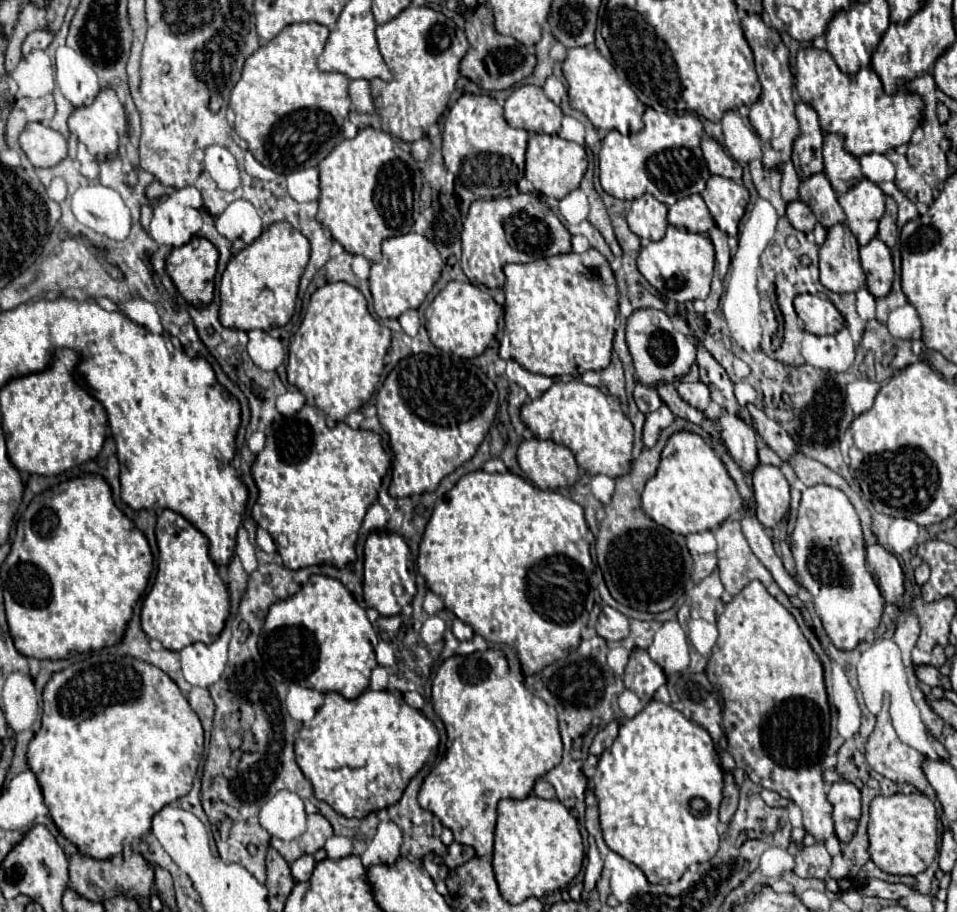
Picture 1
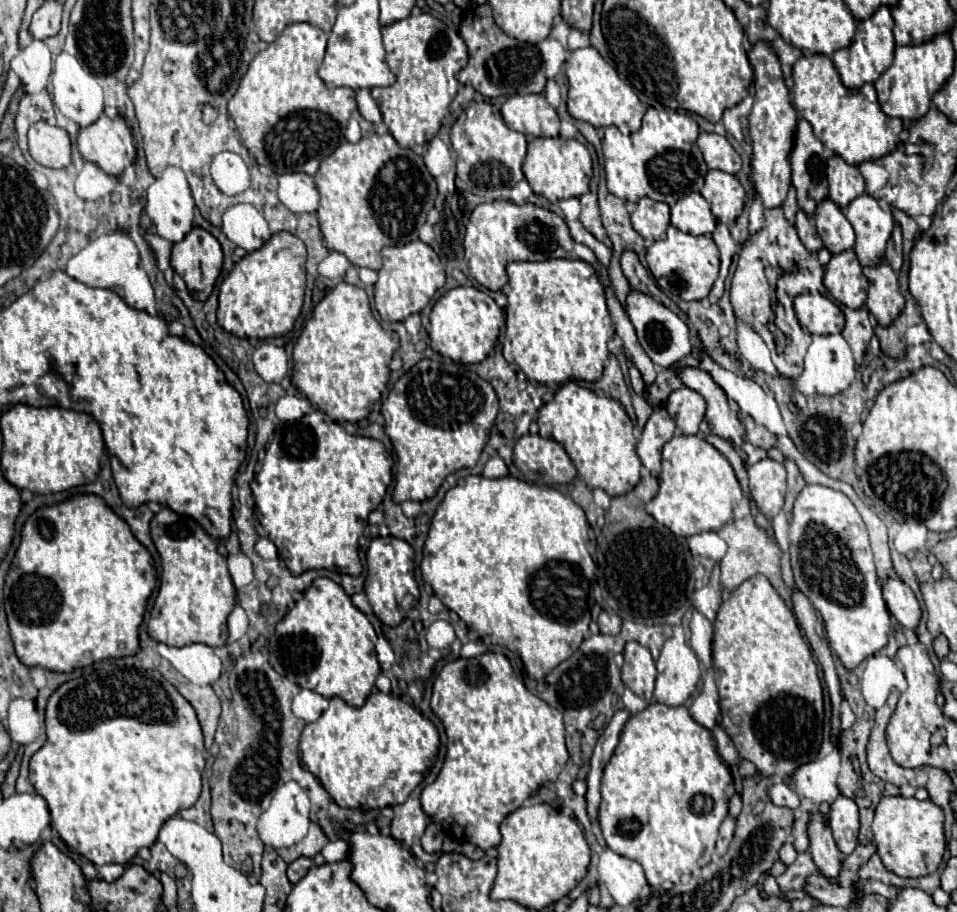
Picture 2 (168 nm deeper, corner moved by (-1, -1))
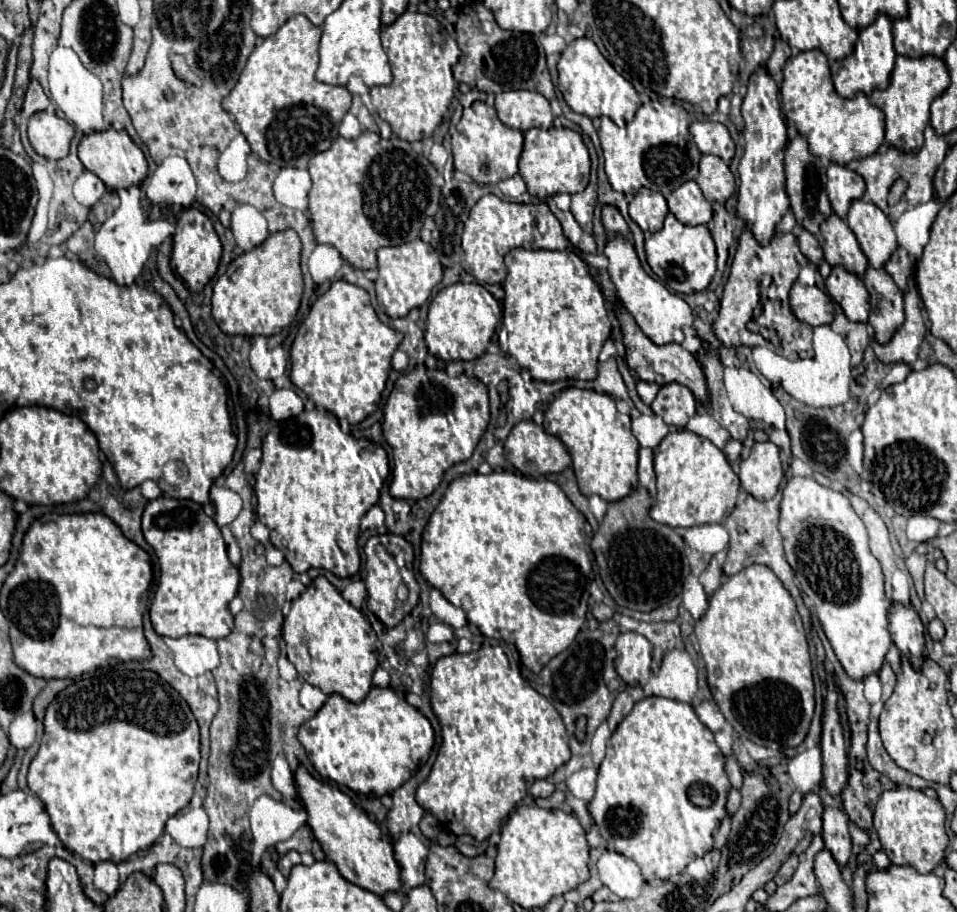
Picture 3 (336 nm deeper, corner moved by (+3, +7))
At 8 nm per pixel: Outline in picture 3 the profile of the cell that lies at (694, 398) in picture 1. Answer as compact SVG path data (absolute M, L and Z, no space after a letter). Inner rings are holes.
M668 383L668 385L660 387L660 391L650 407L668 425L682 429L688 423L688 419L696 415L698 401L688 387L680 387L680 383Z

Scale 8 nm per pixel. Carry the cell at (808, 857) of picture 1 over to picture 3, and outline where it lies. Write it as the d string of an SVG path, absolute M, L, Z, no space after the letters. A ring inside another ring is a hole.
M790 855L790 857L782 863L780 871L776 873L774 883L776 883L776 885L784 885L784 883L788 883L788 879L792 879L796 867L798 867L798 857L796 857L796 855Z

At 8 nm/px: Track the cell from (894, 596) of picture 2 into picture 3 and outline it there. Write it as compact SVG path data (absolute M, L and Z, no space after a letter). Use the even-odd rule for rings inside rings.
M892 603L888 623L896 647L918 667L924 657L924 625L916 609L912 605Z

